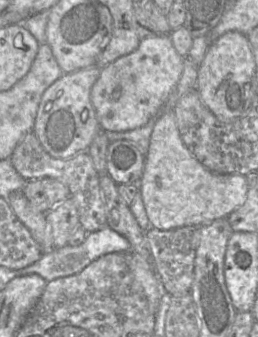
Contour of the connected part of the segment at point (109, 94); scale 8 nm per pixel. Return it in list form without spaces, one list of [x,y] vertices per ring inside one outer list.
[[[157,35],[141,39],[135,51],[101,68],[100,77],[91,89],[91,102],[100,129],[125,132],[144,126],[152,117],[158,116],[169,95],[179,82],[183,70],[184,57],[175,49],[170,35]]]

